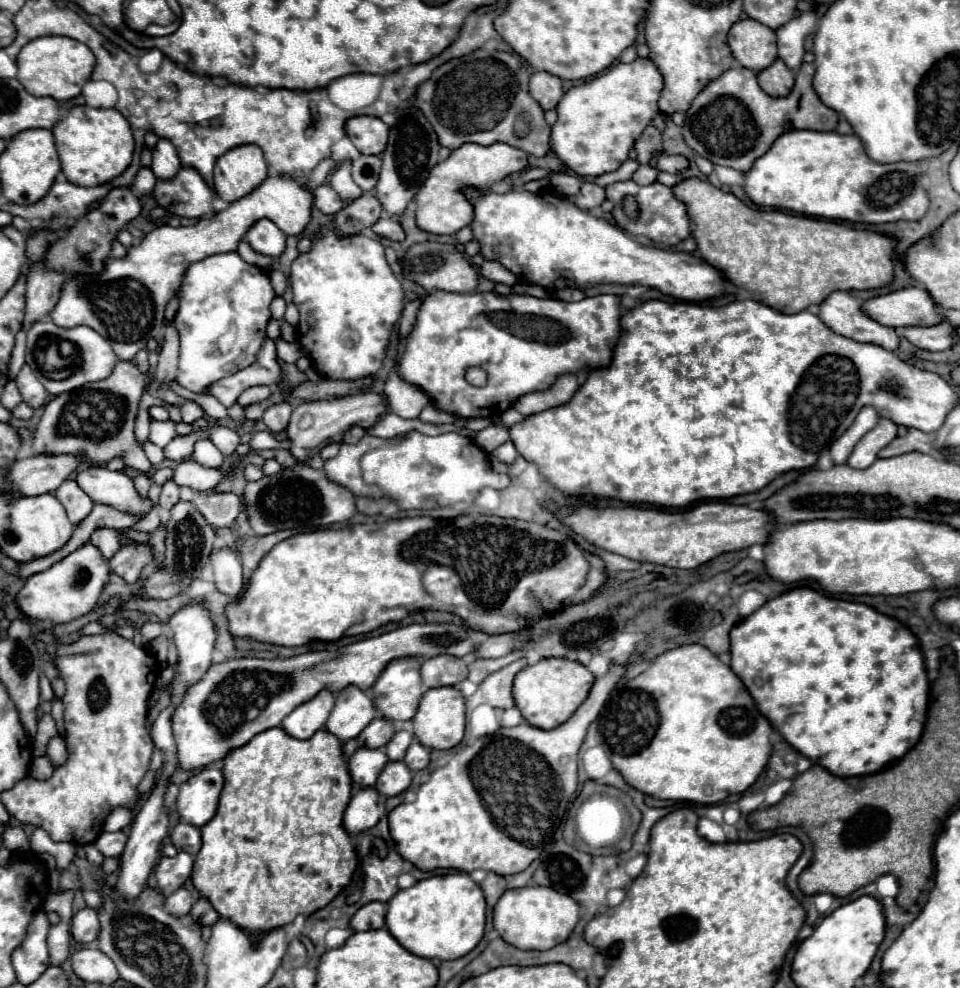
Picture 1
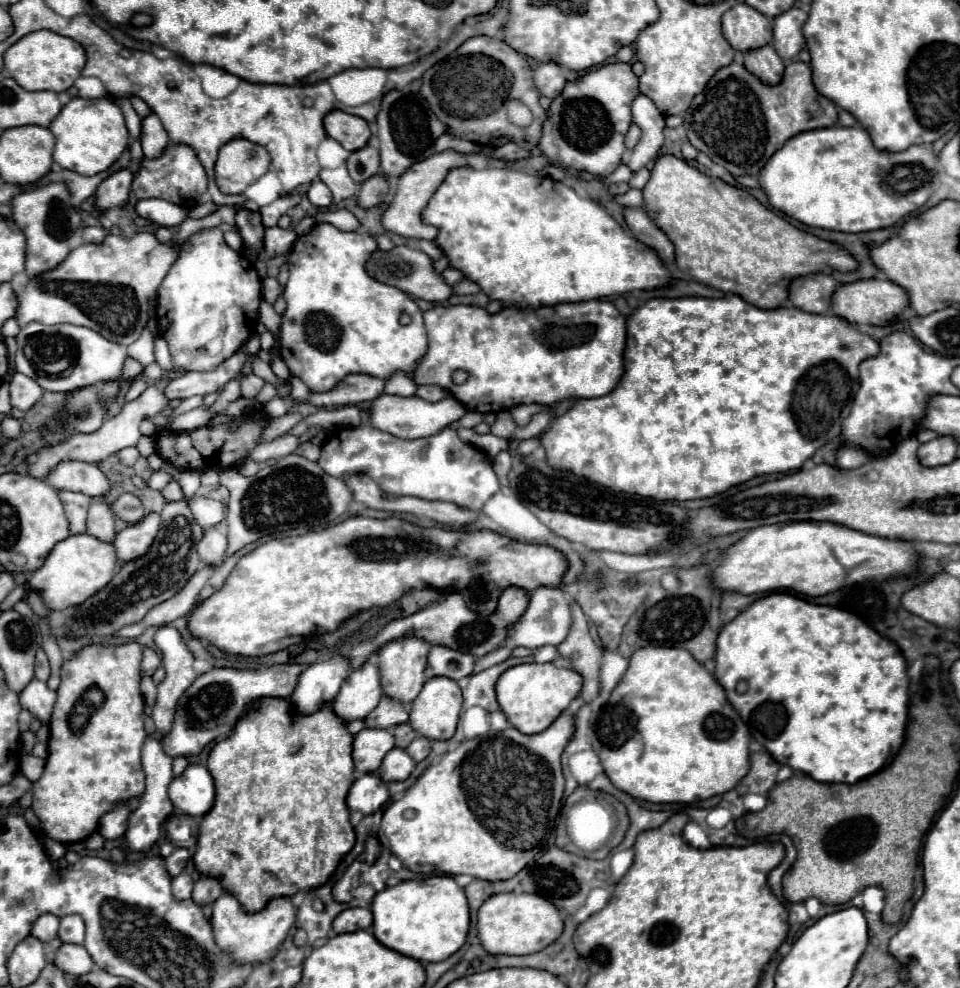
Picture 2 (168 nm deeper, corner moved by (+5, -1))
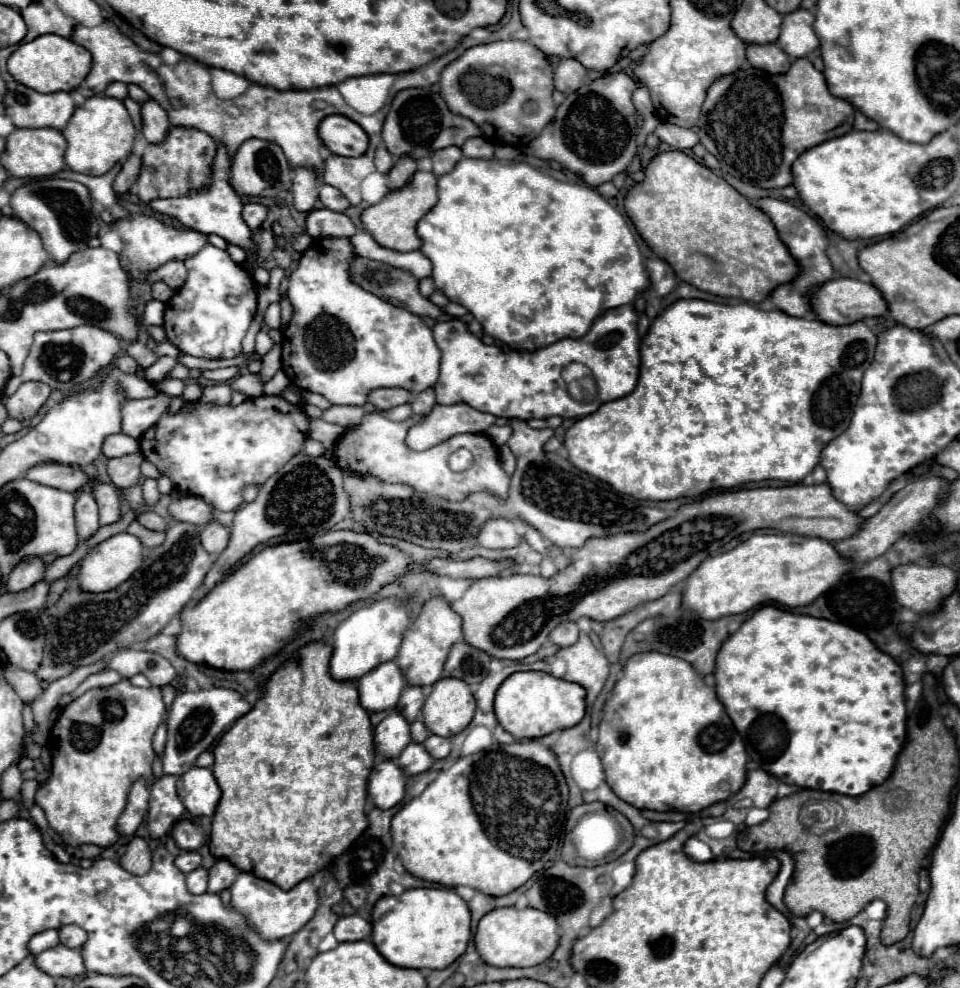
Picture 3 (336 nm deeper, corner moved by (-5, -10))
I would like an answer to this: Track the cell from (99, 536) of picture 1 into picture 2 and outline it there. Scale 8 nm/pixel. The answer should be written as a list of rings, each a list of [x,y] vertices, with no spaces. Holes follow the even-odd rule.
[[[91,498],[87,534],[93,534],[103,542],[111,542],[115,538],[115,514],[103,498]]]

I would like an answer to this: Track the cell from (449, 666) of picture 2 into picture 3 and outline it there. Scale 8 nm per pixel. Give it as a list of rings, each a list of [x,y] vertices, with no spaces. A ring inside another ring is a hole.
[[[463,641],[455,643],[445,663],[445,677],[455,677],[465,683],[481,683],[489,673],[491,657]]]

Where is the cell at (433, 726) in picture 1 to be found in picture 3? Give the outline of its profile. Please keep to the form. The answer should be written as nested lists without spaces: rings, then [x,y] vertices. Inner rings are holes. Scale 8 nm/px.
[[[449,677],[433,685],[423,705],[423,723],[433,735],[453,737],[471,723],[473,713],[475,697],[469,685]]]

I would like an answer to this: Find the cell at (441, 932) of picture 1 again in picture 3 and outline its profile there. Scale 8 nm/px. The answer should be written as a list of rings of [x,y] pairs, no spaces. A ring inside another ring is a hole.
[[[427,887],[407,889],[401,895],[387,895],[377,901],[371,913],[373,945],[397,967],[445,969],[457,961],[471,941],[471,911],[455,889]]]

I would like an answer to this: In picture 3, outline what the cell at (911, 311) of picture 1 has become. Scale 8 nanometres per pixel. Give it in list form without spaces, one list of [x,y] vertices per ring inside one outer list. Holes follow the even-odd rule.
[[[839,277],[839,279],[825,283],[821,289],[815,291],[811,303],[813,303],[813,313],[817,315],[817,319],[829,325],[851,325],[867,317],[887,317],[889,315],[889,307],[887,307],[887,301],[883,299],[883,293],[873,283],[863,283],[851,277]]]

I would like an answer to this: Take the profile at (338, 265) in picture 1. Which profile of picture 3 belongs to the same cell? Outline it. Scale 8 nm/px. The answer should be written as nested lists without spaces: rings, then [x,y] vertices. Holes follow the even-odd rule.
[[[325,237],[325,239],[315,239],[311,243],[311,247],[307,251],[303,251],[301,259],[299,259],[299,267],[297,271],[293,271],[289,275],[289,287],[287,287],[287,295],[289,301],[295,309],[291,323],[287,325],[287,329],[283,331],[283,371],[287,373],[287,377],[291,379],[291,383],[299,389],[307,389],[313,393],[323,395],[325,399],[329,399],[333,405],[365,405],[367,403],[367,393],[379,387],[403,387],[411,393],[421,393],[429,387],[435,387],[437,377],[439,377],[439,365],[441,365],[441,351],[433,341],[431,329],[427,327],[427,323],[423,321],[423,317],[419,315],[411,315],[411,311],[403,309],[403,307],[393,307],[391,303],[387,303],[385,299],[379,299],[377,295],[371,295],[369,291],[363,291],[363,287],[359,287],[357,283],[353,283],[351,279],[351,259],[355,259],[355,251],[353,245],[347,237]]]

